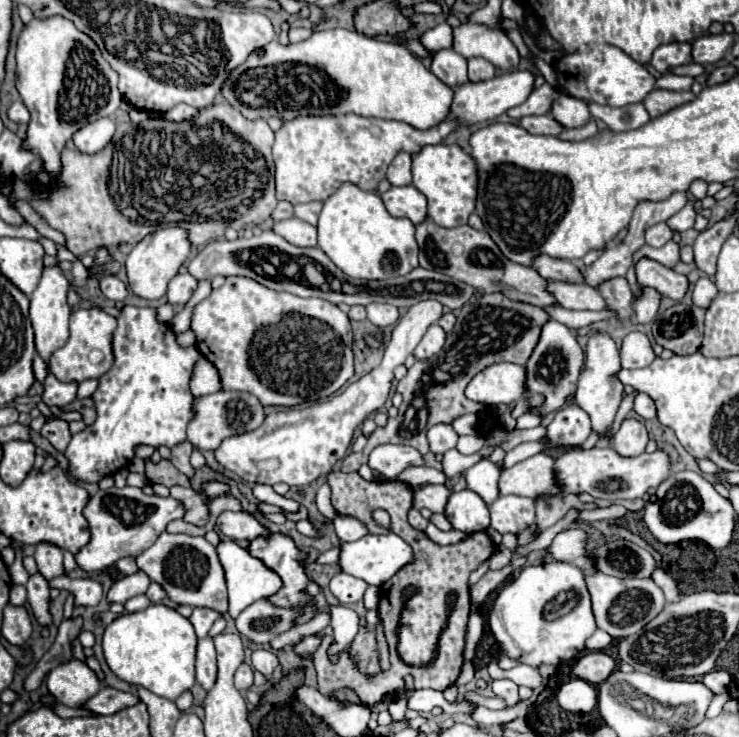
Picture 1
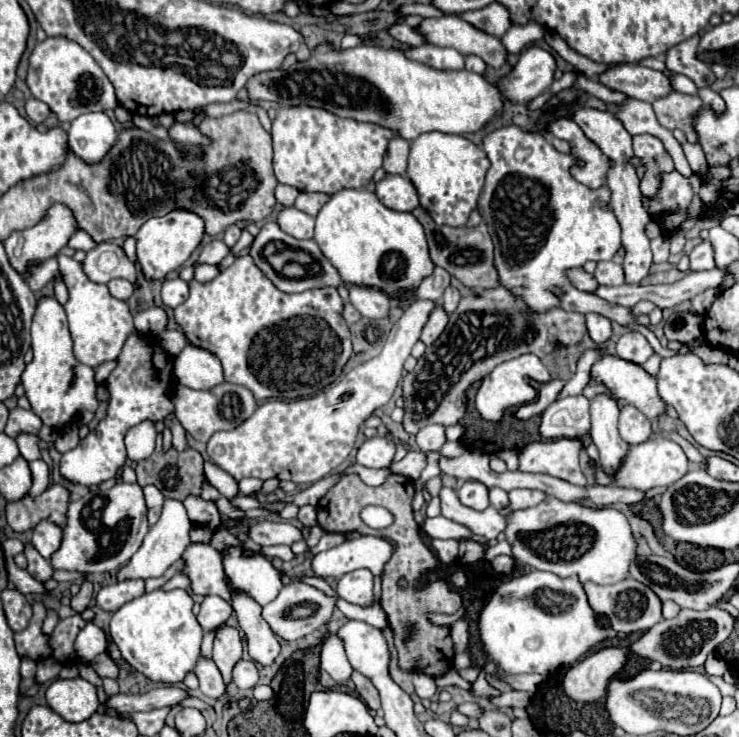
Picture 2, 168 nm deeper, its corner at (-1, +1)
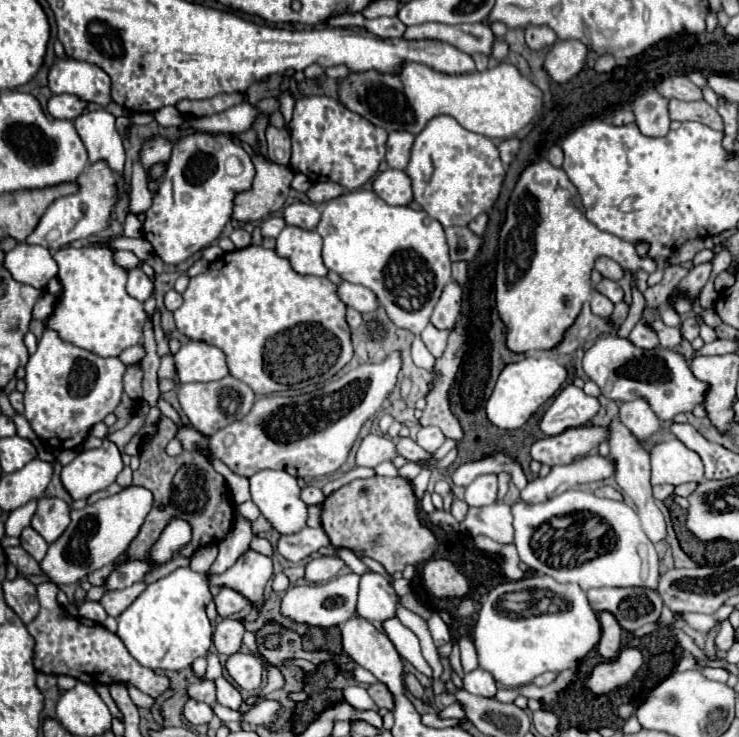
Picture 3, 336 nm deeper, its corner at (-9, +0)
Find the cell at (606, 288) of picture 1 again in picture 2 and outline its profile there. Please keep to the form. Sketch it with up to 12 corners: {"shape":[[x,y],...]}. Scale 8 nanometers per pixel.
{"shape":[[599,261],[595,279],[599,285],[617,287],[625,283],[623,265]]}

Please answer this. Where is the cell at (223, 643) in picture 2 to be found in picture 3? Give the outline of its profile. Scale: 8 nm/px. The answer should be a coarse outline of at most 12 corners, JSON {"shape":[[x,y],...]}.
{"shape":[[223,618],[213,632],[219,654],[239,652],[245,626]]}

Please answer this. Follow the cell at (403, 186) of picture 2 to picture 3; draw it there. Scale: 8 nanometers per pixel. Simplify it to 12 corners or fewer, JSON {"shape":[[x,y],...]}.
{"shape":[[387,168],[373,178],[373,192],[393,206],[413,200],[403,170]]}

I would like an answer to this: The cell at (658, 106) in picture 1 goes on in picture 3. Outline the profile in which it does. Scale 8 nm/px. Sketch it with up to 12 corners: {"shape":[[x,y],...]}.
{"shape":[[671,100],[669,116],[723,130],[723,118],[705,100]]}

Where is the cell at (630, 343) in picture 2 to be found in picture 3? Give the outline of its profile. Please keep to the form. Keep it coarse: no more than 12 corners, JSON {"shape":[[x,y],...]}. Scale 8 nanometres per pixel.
{"shape":[[647,322],[635,324],[629,340],[651,350],[659,338]]}

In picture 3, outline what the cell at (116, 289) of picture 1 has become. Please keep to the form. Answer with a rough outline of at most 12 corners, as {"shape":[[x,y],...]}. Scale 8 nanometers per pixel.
{"shape":[[141,268],[129,272],[127,292],[137,300],[153,294],[153,282]]}

